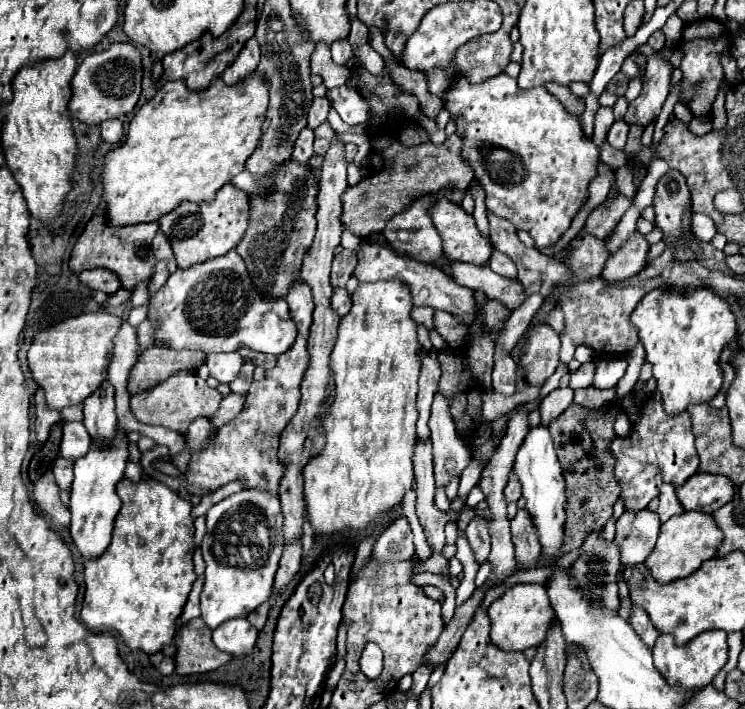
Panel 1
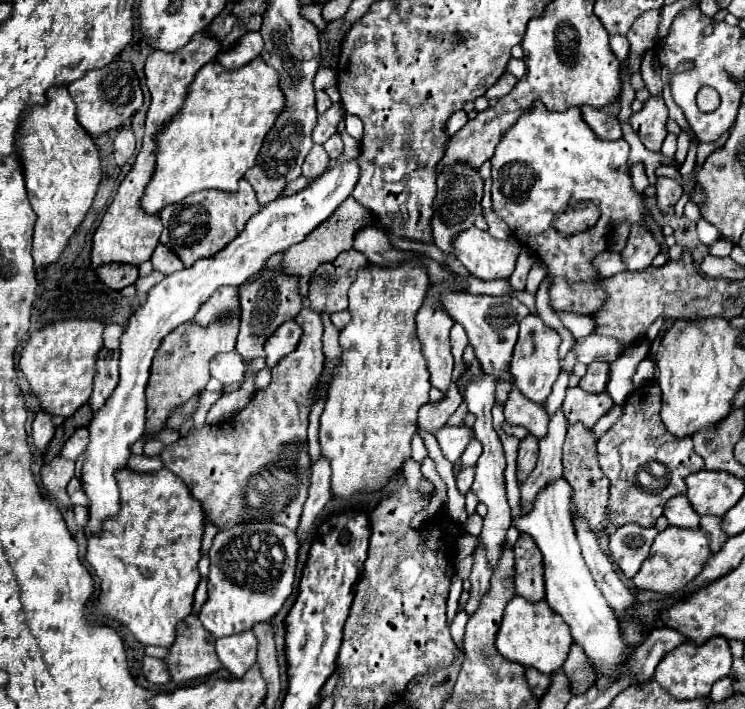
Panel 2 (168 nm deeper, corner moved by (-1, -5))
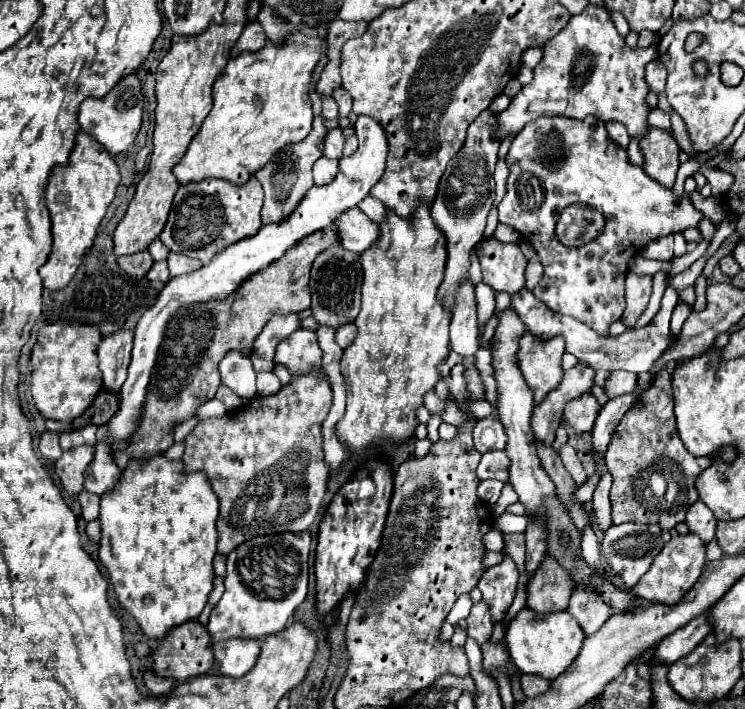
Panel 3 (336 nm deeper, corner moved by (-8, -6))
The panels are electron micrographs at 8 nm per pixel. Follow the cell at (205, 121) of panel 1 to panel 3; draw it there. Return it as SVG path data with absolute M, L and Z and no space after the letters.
M300 32L288 46L280 46L280 50L266 42L260 52L230 58L212 86L214 106L210 114L192 138L184 158L172 170L178 184L188 186L206 178L246 184L248 178L276 154L276 150L306 138L312 130L308 84L320 56L320 38Z

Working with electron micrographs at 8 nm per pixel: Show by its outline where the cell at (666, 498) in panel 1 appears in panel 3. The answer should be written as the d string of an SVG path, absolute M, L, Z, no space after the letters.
M694 502L688 512L686 512L686 526L690 528L690 532L698 534L704 542L710 542L714 538L716 532L716 518L712 514L712 510L702 502Z

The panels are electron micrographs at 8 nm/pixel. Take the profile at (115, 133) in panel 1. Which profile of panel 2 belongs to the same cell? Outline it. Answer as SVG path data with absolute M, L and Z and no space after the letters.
M125 127L115 137L115 153L113 155L115 155L117 165L123 167L131 159L133 153L135 153L135 135L129 127Z

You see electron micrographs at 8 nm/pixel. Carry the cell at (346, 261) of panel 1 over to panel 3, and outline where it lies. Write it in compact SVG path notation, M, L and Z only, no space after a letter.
M344 248L324 250L312 264L310 292L312 292L312 316L318 324L338 328L346 322L354 322L360 312L360 288L362 288L362 266L360 256Z

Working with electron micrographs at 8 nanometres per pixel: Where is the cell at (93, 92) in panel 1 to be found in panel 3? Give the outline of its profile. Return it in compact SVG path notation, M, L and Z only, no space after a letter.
M134 72L134 74L124 76L106 96L86 98L80 104L78 122L84 130L88 130L88 134L92 134L110 152L110 156L114 156L118 152L124 152L134 142L140 130L140 122L142 122L142 104L144 104L142 82L138 74Z

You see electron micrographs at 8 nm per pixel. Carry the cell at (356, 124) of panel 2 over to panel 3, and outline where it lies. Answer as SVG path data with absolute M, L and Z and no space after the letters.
M358 116L356 124L354 124L354 130L356 130L356 136L360 140L360 146L350 158L340 160L340 172L330 184L312 186L290 216L286 216L284 220L280 220L276 224L264 224L258 230L258 234L254 234L250 238L242 238L240 242L224 248L222 252L218 252L212 258L212 262L208 266L202 266L200 270L184 274L184 276L170 278L166 282L166 286L160 290L156 302L140 316L140 320L136 324L136 330L134 330L134 348L132 348L132 362L130 362L130 368L128 368L128 378L126 378L126 382L124 382L124 386L118 394L120 396L120 406L118 406L118 412L106 424L108 426L108 436L98 440L98 444L96 444L94 460L90 462L90 466L86 470L86 482L84 482L86 490L90 490L94 494L112 492L114 486L118 484L120 476L122 476L120 468L114 462L112 440L114 438L128 440L140 424L144 404L146 404L146 390L148 390L150 374L152 374L152 368L156 364L158 348L164 340L164 332L166 332L166 326L168 326L170 318L180 308L186 308L186 306L192 306L192 304L198 304L198 302L208 302L212 298L214 300L224 300L226 296L236 292L246 278L250 278L258 270L270 266L272 262L280 260L302 238L326 228L336 218L340 218L346 210L358 206L368 196L372 186L380 180L380 176L384 172L384 162L386 162L386 156L388 156L388 142L384 140L382 126L374 118Z

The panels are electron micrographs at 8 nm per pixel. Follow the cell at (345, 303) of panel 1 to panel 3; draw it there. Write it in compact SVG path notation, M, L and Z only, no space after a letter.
M350 322L350 324L344 324L344 326L340 326L338 330L336 330L336 342L342 346L342 348L346 348L352 340L356 338L356 326Z

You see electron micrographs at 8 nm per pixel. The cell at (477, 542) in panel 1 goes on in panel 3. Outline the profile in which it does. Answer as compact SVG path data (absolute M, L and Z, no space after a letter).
M480 600L472 606L472 612L468 616L468 636L478 644L486 642L492 636L492 612L486 600Z

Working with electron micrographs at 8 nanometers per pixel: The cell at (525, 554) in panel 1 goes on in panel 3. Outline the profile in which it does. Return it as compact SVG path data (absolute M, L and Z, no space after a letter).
M550 554L544 556L536 572L530 576L526 586L526 606L536 612L556 612L568 608L572 594L572 582L568 582L568 570L558 564Z

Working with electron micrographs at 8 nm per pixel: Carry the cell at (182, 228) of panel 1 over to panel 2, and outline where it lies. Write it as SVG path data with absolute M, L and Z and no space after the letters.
M241 179L239 191L219 191L219 189L207 189L187 195L183 201L167 205L167 209L161 209L159 217L163 221L163 233L161 243L169 245L173 253L185 263L185 267L191 267L201 257L211 257L219 253L229 241L233 241L245 227L251 215L259 211L257 197L253 193L253 187Z

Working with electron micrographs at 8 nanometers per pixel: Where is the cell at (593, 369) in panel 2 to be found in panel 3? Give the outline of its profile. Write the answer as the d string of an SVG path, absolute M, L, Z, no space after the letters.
M610 372L608 380L606 380L606 386L604 386L604 394L608 398L614 398L614 396L620 396L620 394L626 394L628 390L634 390L636 386L636 374L628 374L628 372Z

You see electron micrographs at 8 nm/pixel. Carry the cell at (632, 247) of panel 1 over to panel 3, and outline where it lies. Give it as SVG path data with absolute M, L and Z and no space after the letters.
M664 236L664 238L656 238L652 242L648 242L640 254L644 258L650 258L650 260L670 260L674 256L672 252L672 236Z

